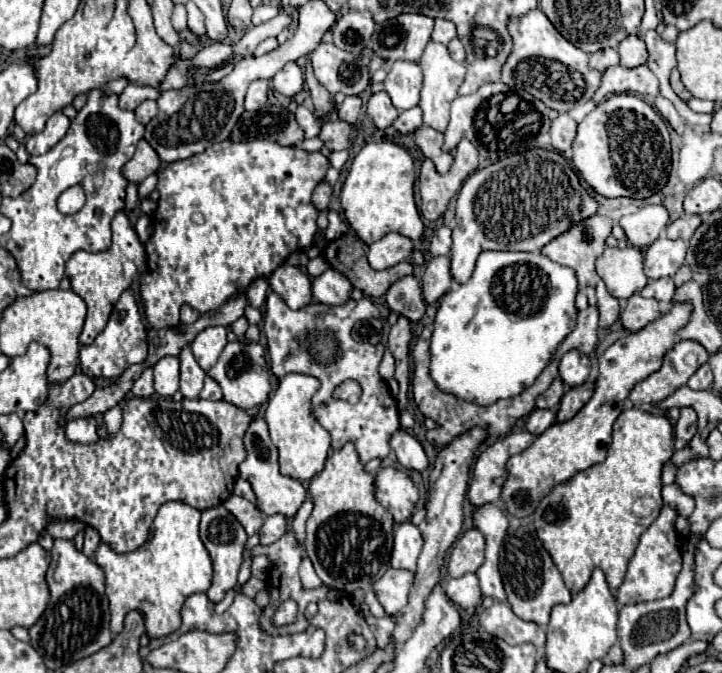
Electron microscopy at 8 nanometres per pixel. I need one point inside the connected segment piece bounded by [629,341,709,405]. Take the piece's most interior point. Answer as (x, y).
(686, 357)

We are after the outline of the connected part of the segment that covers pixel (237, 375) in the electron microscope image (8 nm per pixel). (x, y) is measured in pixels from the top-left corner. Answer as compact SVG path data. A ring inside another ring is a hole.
M233 341L225 345L219 361L207 371L207 375L219 383L227 403L233 403L235 407L241 407L241 409L253 409L265 403L271 393L271 383L269 383L271 375L263 367L267 367L267 361L265 361L265 351L259 343L241 345Z

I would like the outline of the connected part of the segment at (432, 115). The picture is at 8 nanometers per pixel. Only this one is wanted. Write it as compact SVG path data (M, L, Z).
M429 41L425 47L425 53L419 61L419 67L423 69L423 77L425 77L423 89L421 89L421 103L419 103L419 107L423 111L423 123L443 133L449 123L449 105L457 97L457 89L465 79L465 65L453 61L445 45Z

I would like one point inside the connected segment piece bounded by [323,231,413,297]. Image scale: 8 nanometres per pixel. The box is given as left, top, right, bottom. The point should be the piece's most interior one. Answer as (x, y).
(347, 255)

